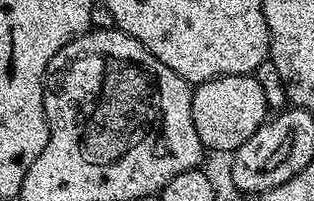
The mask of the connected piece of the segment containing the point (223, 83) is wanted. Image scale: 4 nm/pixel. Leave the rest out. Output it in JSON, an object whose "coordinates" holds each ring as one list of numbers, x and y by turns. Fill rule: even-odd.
{"coordinates":[[251,74,245,76,219,76,216,80,206,80,204,84,194,85,191,93,191,109,193,110,193,126,197,126,197,138,201,138,204,149,211,151,212,148,215,152,226,152,226,154,232,154,237,151,241,144,254,134,254,132,264,124,264,121,266,121,269,116,269,109,265,102,265,90,261,90,261,82,257,82,254,75]]}

